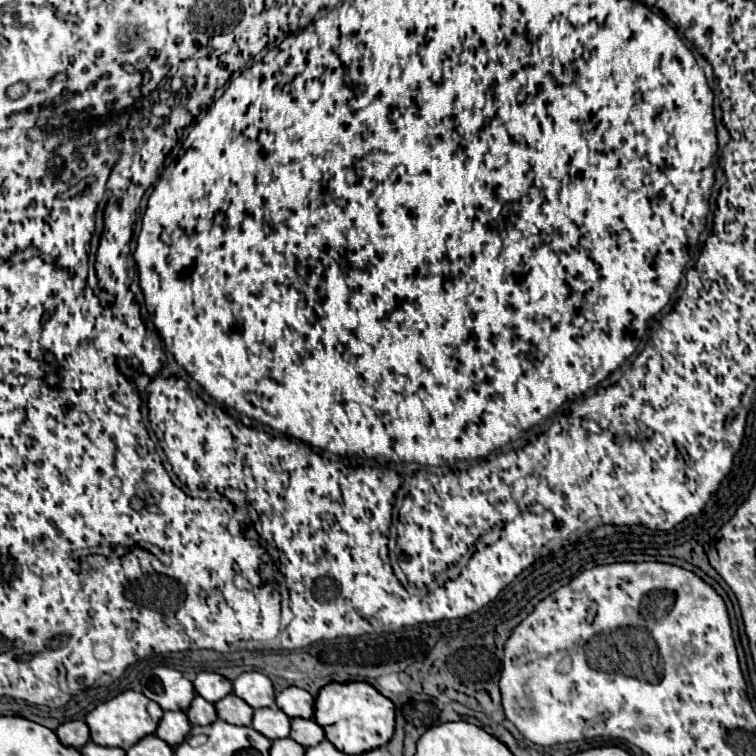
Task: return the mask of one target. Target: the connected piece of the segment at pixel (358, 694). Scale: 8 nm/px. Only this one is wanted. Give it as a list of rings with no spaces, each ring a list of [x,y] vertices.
[[[328,683],[316,697],[314,717],[320,727],[324,727],[326,739],[346,755],[362,755],[364,751],[372,751],[376,747],[384,747],[394,735],[394,705],[382,693],[378,693],[370,683]]]

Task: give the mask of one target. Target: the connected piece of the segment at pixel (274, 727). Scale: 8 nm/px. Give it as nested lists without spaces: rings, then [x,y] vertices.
[[[262,707],[254,711],[252,727],[272,741],[282,739],[282,737],[288,737],[290,733],[290,717],[284,715],[280,709]]]

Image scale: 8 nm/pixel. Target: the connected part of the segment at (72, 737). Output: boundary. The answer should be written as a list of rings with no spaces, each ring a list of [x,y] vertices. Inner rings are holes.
[[[68,721],[68,723],[62,723],[56,729],[56,735],[58,735],[58,739],[64,745],[70,745],[74,749],[80,749],[80,747],[84,747],[90,741],[90,729],[88,729],[88,725],[84,721]]]

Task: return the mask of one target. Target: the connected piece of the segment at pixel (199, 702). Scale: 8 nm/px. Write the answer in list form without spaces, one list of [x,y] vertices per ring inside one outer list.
[[[200,695],[194,697],[194,701],[192,701],[186,715],[188,715],[192,725],[210,725],[210,723],[214,723],[218,719],[214,705],[208,703],[206,699],[202,699]]]

